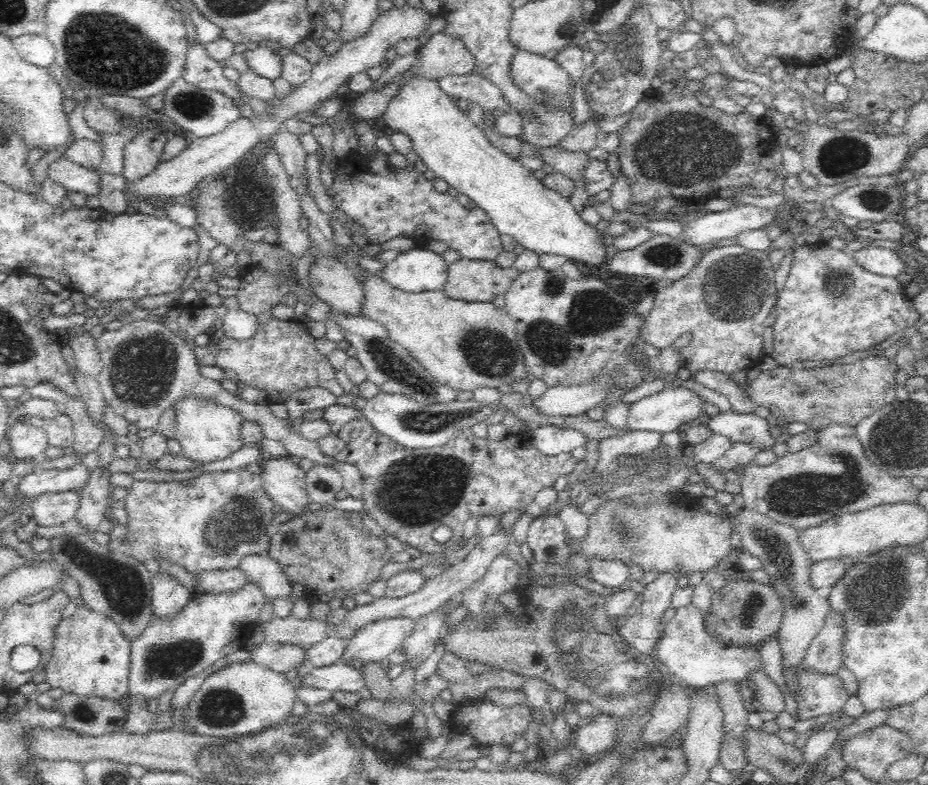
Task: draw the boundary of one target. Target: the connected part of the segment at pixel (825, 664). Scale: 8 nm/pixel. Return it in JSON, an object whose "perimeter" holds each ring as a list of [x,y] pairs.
{"perimeter":[[[830,612],[824,627],[816,634],[801,662],[801,672],[812,675],[837,674],[842,666],[840,658],[840,624]]]}

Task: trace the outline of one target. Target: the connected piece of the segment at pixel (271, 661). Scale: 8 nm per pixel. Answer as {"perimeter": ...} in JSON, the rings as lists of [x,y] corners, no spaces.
{"perimeter":[[[267,642],[252,653],[252,661],[285,675],[297,670],[307,658],[307,650],[298,644]]]}

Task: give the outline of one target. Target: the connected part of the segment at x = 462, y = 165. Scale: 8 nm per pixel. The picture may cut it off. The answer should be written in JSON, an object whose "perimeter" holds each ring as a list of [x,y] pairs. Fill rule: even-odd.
{"perimeter":[[[408,81],[381,118],[388,130],[409,138],[412,152],[435,178],[474,200],[499,234],[510,236],[520,246],[538,254],[560,254],[589,266],[601,267],[605,261],[610,250],[601,242],[596,229],[585,224],[560,193],[546,188],[514,157],[492,144],[480,126],[457,108],[456,100],[440,90],[438,82]]]}

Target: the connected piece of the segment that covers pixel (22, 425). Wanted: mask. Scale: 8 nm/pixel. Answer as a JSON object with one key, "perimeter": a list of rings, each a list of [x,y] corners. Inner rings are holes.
{"perimeter":[[[16,421],[10,430],[9,448],[17,460],[41,458],[48,448],[46,433],[31,423]]]}

